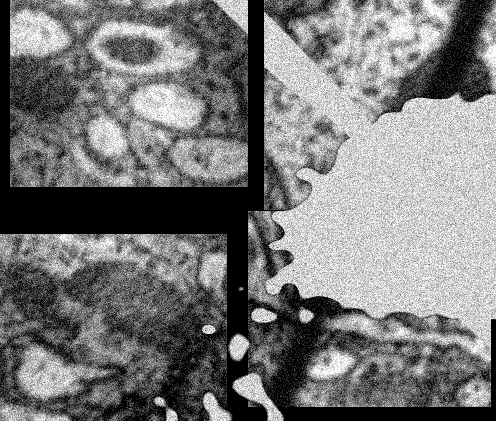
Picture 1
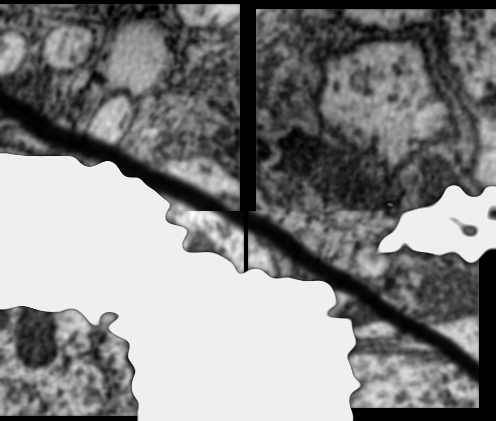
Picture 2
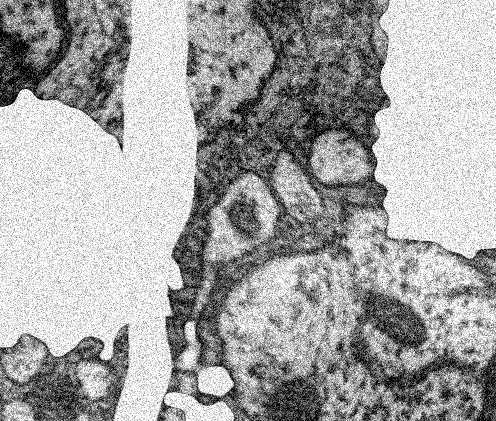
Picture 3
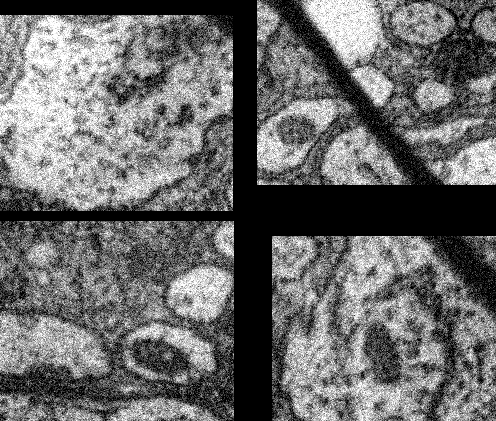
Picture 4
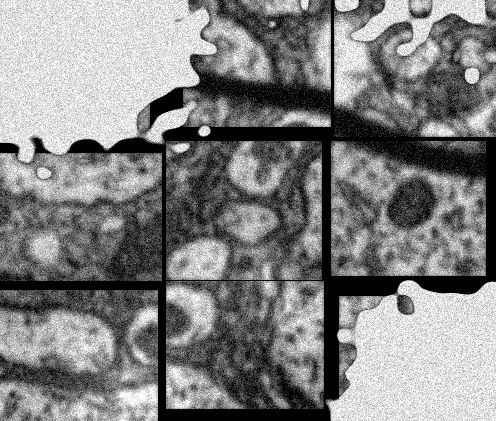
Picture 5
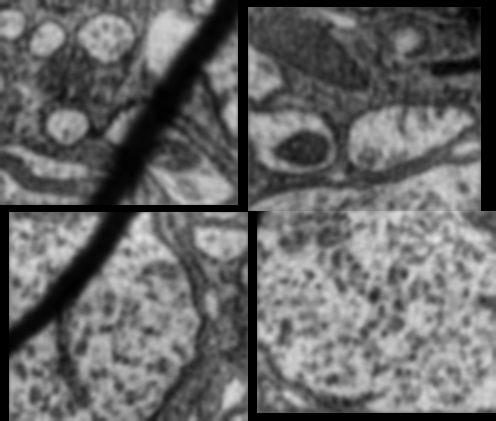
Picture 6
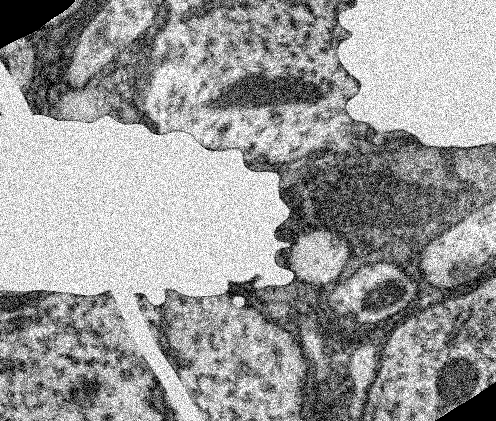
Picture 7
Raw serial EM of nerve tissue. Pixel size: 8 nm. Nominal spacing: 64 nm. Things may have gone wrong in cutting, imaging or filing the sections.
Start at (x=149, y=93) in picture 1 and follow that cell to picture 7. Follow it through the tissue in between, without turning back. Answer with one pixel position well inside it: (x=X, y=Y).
(x=319, y=257)

